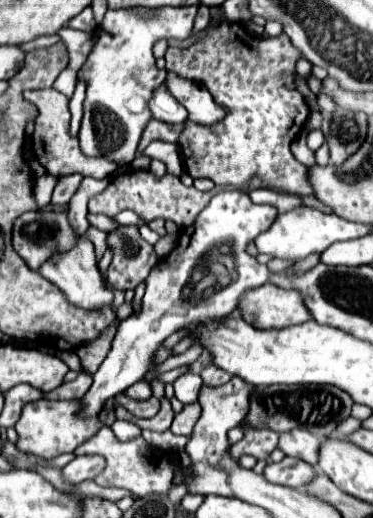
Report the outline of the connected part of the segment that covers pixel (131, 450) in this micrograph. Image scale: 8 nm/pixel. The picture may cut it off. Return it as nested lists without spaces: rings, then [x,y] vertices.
[[[101,427],[99,433],[95,433],[89,441],[79,445],[73,453],[75,455],[101,455],[105,459],[105,469],[95,477],[95,481],[99,485],[109,485],[109,479],[113,479],[117,487],[123,487],[139,497],[145,493],[167,493],[173,481],[172,457],[168,452],[149,447],[143,441],[143,437],[131,439],[127,443],[119,443],[109,427]]]

